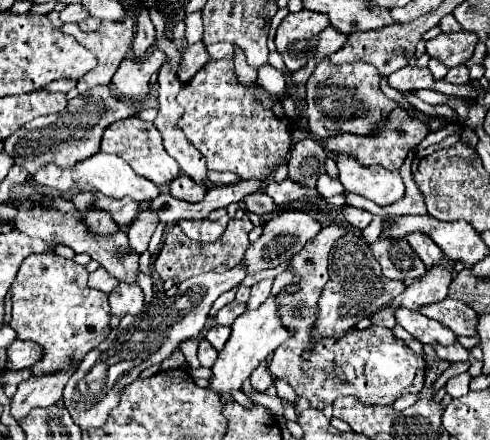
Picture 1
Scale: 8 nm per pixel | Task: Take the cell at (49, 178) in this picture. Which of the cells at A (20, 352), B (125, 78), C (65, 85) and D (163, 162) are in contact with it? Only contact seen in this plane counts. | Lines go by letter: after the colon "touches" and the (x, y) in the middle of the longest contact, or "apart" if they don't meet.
A: apart
B: apart
C: apart
D: touches (131, 167)

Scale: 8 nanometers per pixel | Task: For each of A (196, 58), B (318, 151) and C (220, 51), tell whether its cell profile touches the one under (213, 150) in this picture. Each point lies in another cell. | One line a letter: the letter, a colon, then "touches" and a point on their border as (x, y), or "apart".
A: touches (197, 71)
B: touches (289, 150)
C: touches (221, 58)

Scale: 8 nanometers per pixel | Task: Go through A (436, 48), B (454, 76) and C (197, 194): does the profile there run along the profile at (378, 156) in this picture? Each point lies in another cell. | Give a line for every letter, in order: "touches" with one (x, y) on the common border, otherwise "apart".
A: apart
B: apart
C: apart

